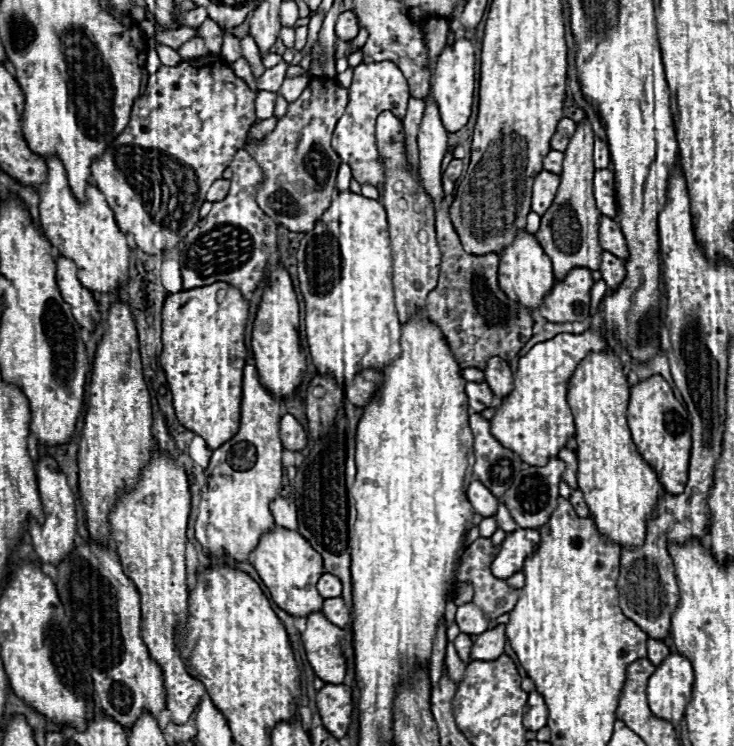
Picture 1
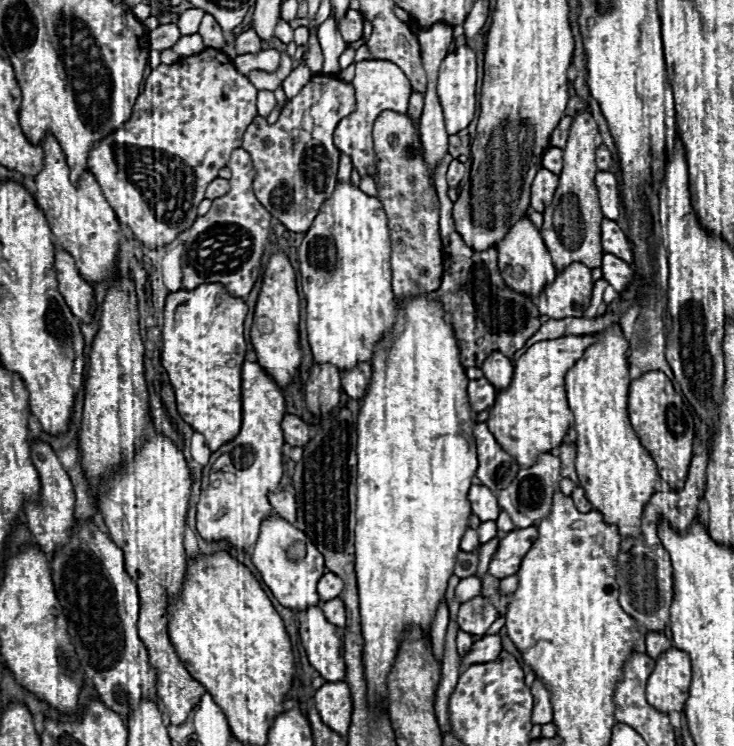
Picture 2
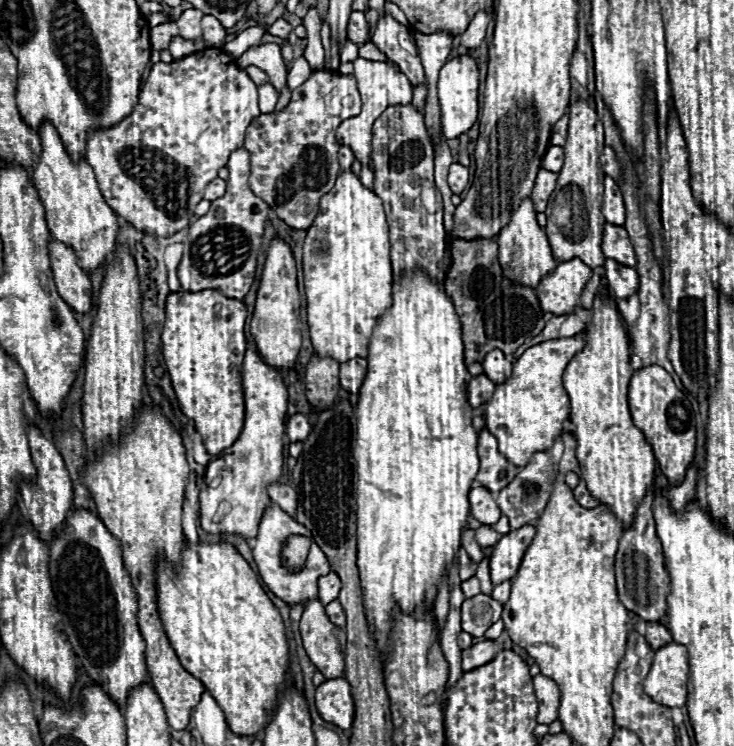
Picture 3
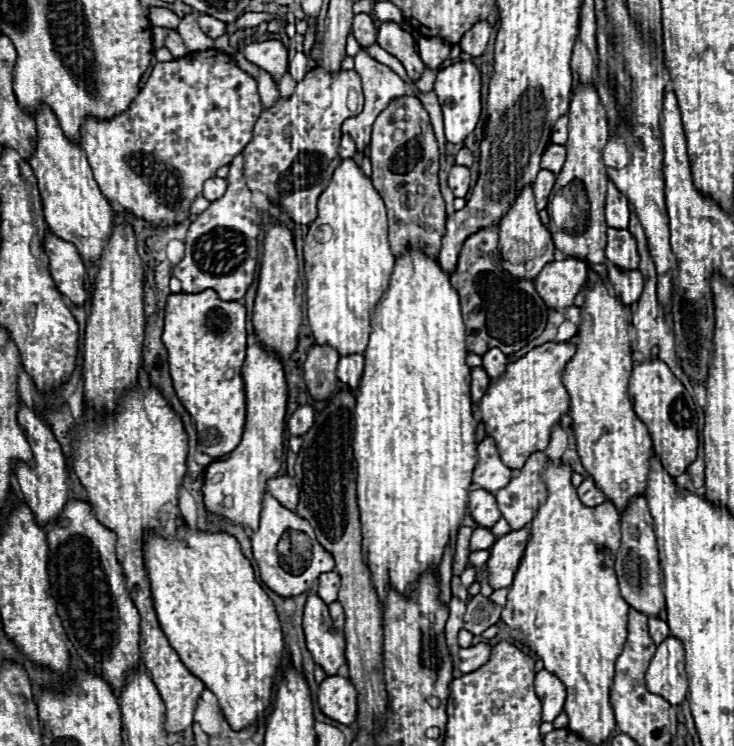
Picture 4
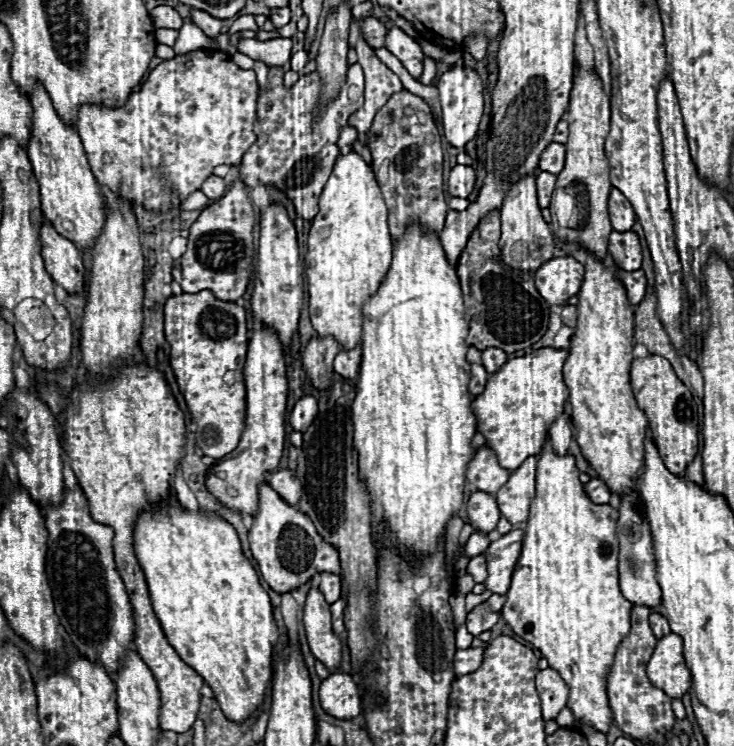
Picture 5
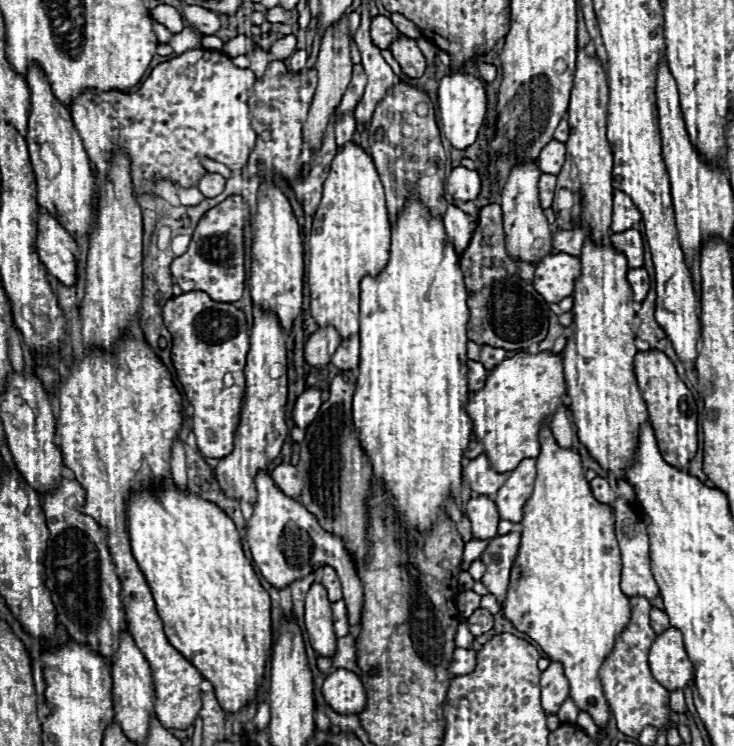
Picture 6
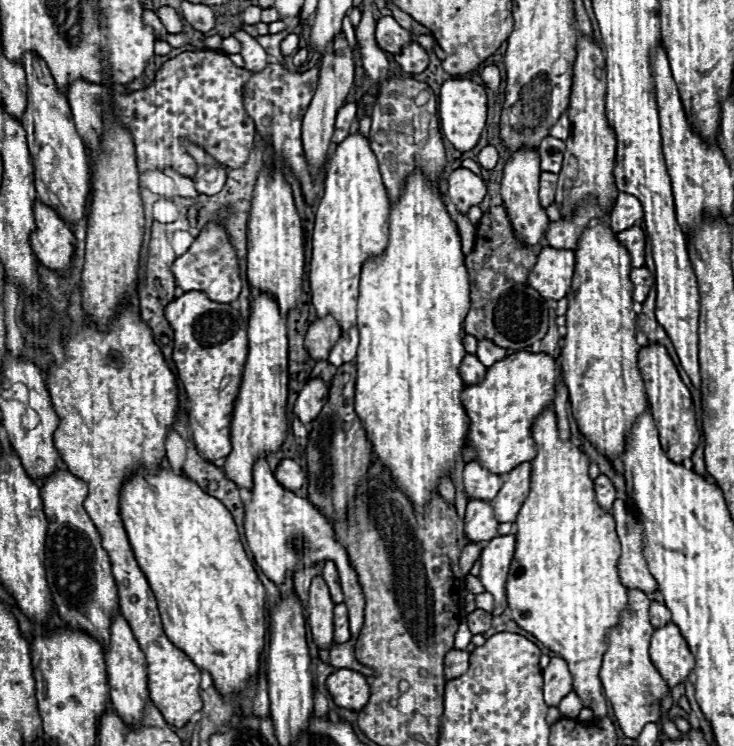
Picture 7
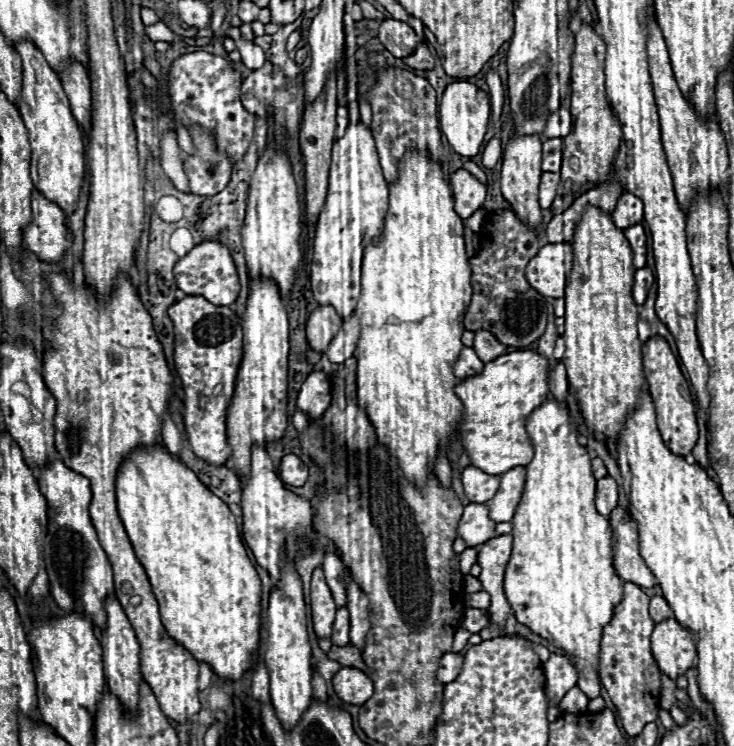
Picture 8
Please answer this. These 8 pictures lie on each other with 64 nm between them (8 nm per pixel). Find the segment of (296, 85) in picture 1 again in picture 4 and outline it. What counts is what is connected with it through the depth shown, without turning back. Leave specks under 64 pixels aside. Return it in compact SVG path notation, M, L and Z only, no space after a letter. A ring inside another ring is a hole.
M296 52L296 56L290 60L288 72L294 76L296 82L300 82L300 78L304 78L304 74L308 72L308 70L306 70L306 64L308 64L308 58L306 58L304 52Z

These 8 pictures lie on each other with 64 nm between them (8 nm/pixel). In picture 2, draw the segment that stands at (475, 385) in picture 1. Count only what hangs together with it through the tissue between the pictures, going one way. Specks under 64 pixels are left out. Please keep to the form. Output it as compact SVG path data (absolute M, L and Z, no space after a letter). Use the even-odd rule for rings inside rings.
M486 378L470 380L470 384L468 384L468 398L470 398L472 412L482 412L488 406L492 406L492 402L496 398L496 388Z

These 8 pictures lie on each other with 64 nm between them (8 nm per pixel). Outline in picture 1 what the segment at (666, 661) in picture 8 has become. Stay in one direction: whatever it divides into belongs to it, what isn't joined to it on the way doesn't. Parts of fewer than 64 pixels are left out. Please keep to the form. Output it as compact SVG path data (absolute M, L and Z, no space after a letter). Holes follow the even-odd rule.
M670 654L664 658L648 680L650 710L664 720L682 720L686 704L692 698L694 672L688 658Z

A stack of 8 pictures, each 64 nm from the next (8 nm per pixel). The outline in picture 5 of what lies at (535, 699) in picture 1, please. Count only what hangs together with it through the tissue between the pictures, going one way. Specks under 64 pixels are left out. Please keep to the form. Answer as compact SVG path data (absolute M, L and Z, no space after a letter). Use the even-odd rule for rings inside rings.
M554 668L540 670L536 676L536 690L542 700L542 716L544 720L552 720L568 702L568 686Z

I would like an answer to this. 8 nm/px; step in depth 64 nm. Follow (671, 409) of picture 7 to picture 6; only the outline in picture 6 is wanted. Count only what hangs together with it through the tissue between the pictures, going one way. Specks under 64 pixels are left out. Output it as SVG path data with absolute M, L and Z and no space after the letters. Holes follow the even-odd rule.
M662 350L638 352L634 358L634 372L636 372L644 402L648 406L650 422L654 426L662 458L674 468L684 470L690 458L698 450L698 414L696 410L690 410L690 396L692 396L690 390L678 378L674 364Z

